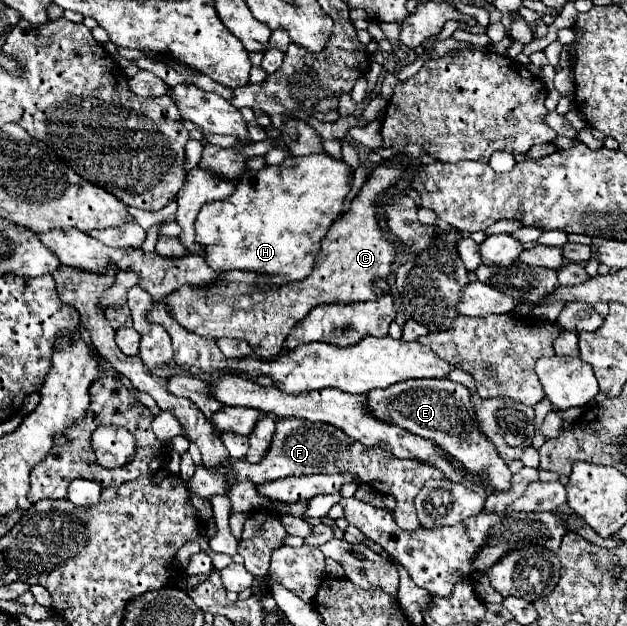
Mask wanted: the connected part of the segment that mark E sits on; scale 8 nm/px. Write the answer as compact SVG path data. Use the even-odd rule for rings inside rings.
M406 380L386 390L370 390L370 394L366 394L366 410L370 410L370 414L380 422L390 422L410 430L410 434L434 440L442 450L458 458L466 470L482 474L482 478L490 482L492 490L510 490L512 472L498 456L496 448L480 434L476 420L472 418L474 406L466 386L452 380Z

